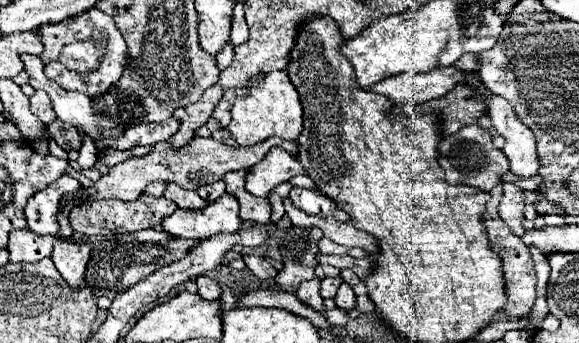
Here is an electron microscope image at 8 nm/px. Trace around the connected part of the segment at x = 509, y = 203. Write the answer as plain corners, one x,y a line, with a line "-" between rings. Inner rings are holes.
503,184
503,198
499,202
499,216
505,220
505,224
515,232
515,236
521,236
525,230
521,226
523,222
523,192
515,184

